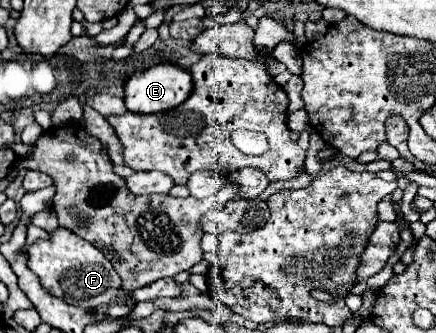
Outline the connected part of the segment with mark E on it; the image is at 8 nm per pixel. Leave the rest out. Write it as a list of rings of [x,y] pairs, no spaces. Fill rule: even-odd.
[[[159,64],[139,74],[133,74],[125,82],[125,106],[129,112],[135,112],[135,114],[167,112],[181,106],[191,96],[191,92],[193,92],[193,80],[189,72],[173,64]]]

